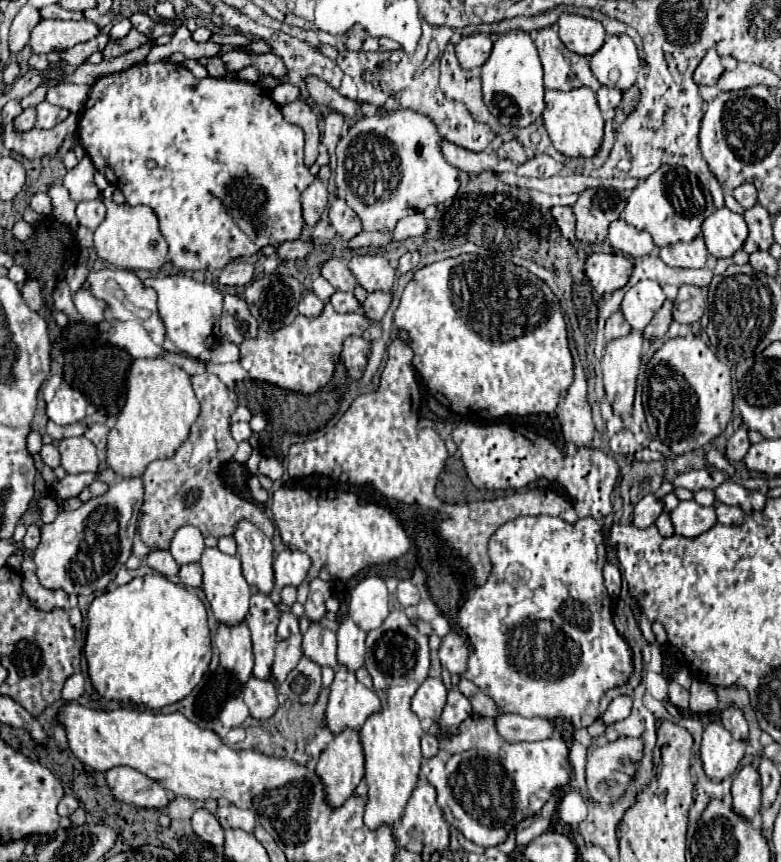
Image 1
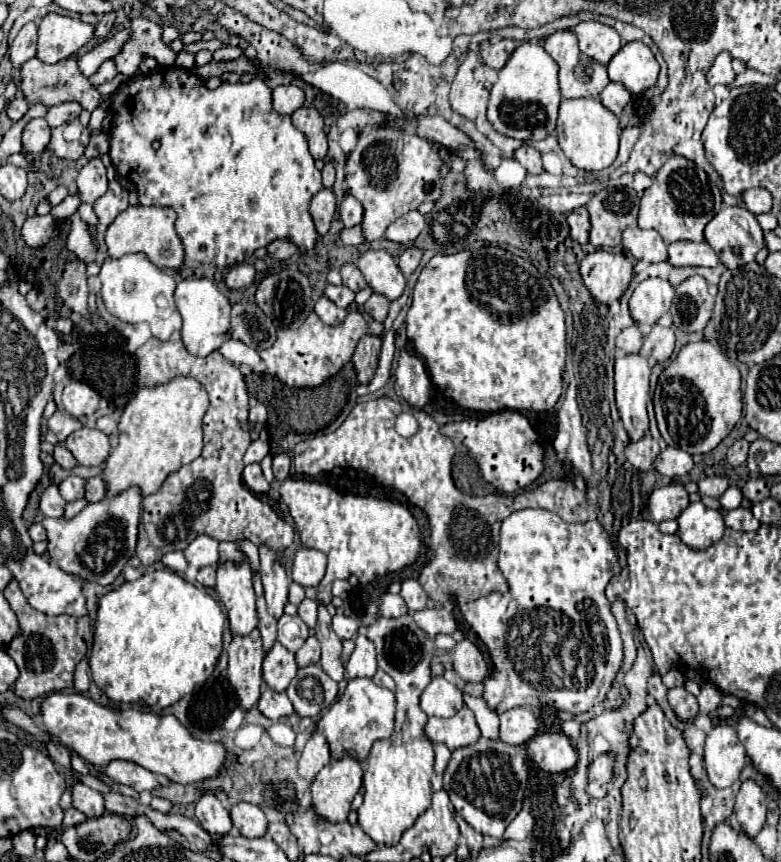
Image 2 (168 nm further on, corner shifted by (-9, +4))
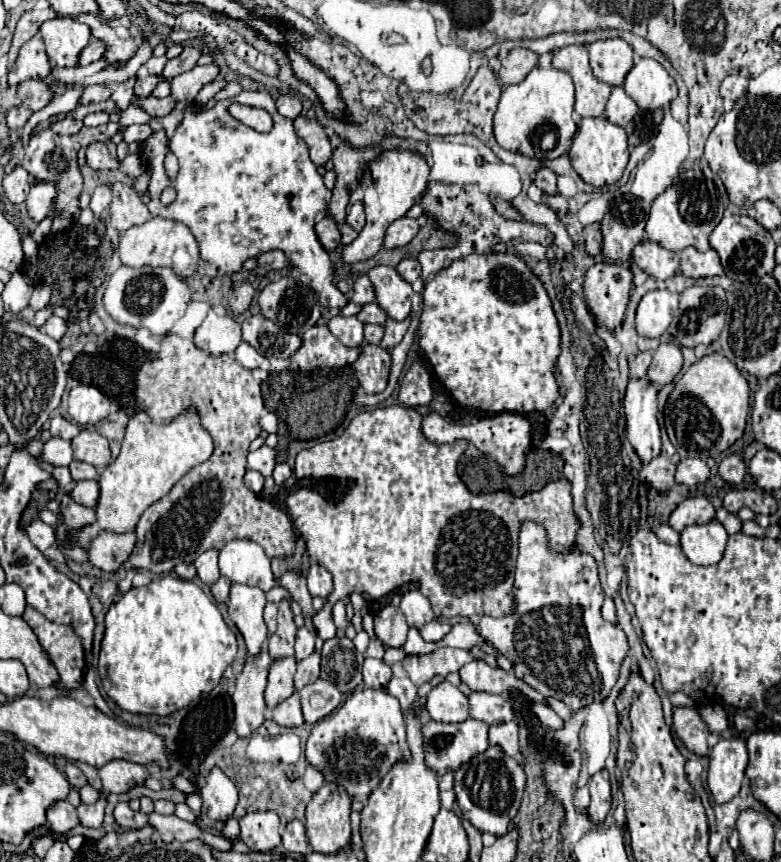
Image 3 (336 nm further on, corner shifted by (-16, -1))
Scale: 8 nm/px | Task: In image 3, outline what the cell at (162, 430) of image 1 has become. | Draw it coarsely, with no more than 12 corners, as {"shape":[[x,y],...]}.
{"shape":[[140,410],[98,478],[88,548],[132,532],[142,512],[212,456],[194,410],[160,426]]}

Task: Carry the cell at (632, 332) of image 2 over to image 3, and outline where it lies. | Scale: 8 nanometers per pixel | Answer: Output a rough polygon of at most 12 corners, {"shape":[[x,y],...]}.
{"shape":[[642,352],[630,364],[632,378],[644,378],[652,352]]}

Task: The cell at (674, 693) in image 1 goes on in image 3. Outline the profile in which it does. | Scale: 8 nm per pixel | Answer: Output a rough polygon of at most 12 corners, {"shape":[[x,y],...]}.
{"shape":[[674,708],[674,730],[690,752],[706,756],[710,732],[696,708]]}

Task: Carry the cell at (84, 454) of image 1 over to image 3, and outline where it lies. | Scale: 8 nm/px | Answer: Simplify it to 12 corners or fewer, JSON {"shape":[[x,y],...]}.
{"shape":[[84,428],[72,438],[74,460],[110,464],[108,440]]}

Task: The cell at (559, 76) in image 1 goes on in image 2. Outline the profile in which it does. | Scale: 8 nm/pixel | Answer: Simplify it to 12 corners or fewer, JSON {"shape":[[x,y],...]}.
{"shape":[[557,31],[545,51],[559,65],[565,99],[599,97],[607,69],[581,57],[577,37]]}

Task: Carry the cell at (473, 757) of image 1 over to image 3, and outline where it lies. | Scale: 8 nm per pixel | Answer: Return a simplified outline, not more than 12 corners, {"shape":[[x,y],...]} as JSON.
{"shape":[[490,746],[454,772],[462,816],[504,836],[524,768]]}

